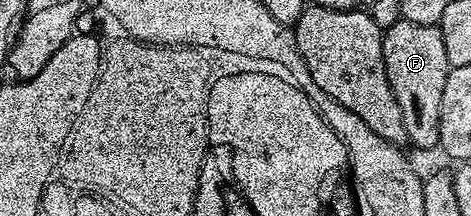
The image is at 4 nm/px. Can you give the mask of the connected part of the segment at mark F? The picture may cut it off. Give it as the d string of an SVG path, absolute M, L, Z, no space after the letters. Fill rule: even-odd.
M395 22L384 35L384 63L394 100L402 108L402 122L406 124L408 142L420 150L436 150L440 144L438 120L442 112L442 88L450 69L446 60L446 44L442 44L439 26Z

